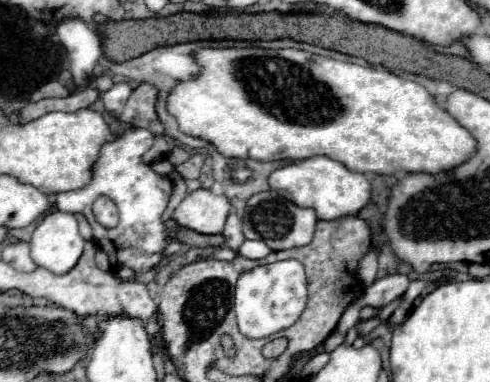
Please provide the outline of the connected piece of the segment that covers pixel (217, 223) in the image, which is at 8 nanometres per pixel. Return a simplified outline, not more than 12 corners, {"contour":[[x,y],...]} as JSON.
{"contour":[[195,189],[175,209],[181,227],[223,233],[231,201]]}

